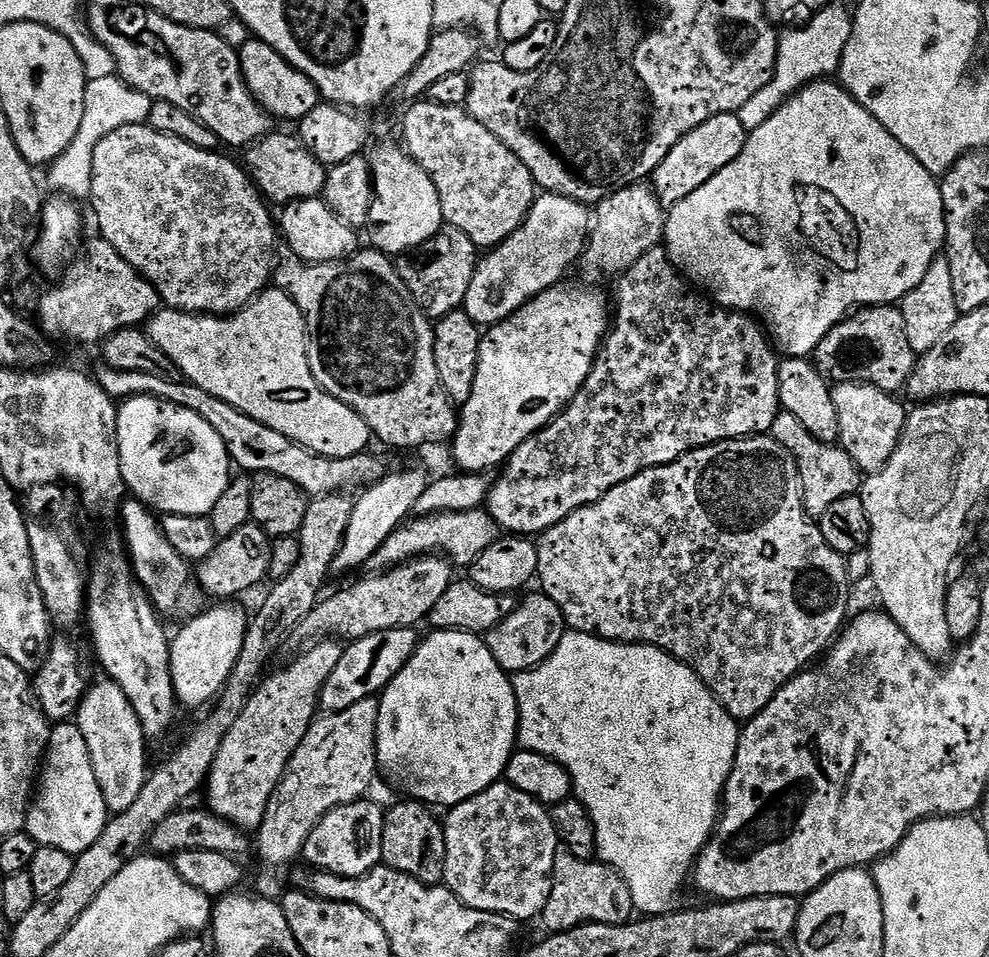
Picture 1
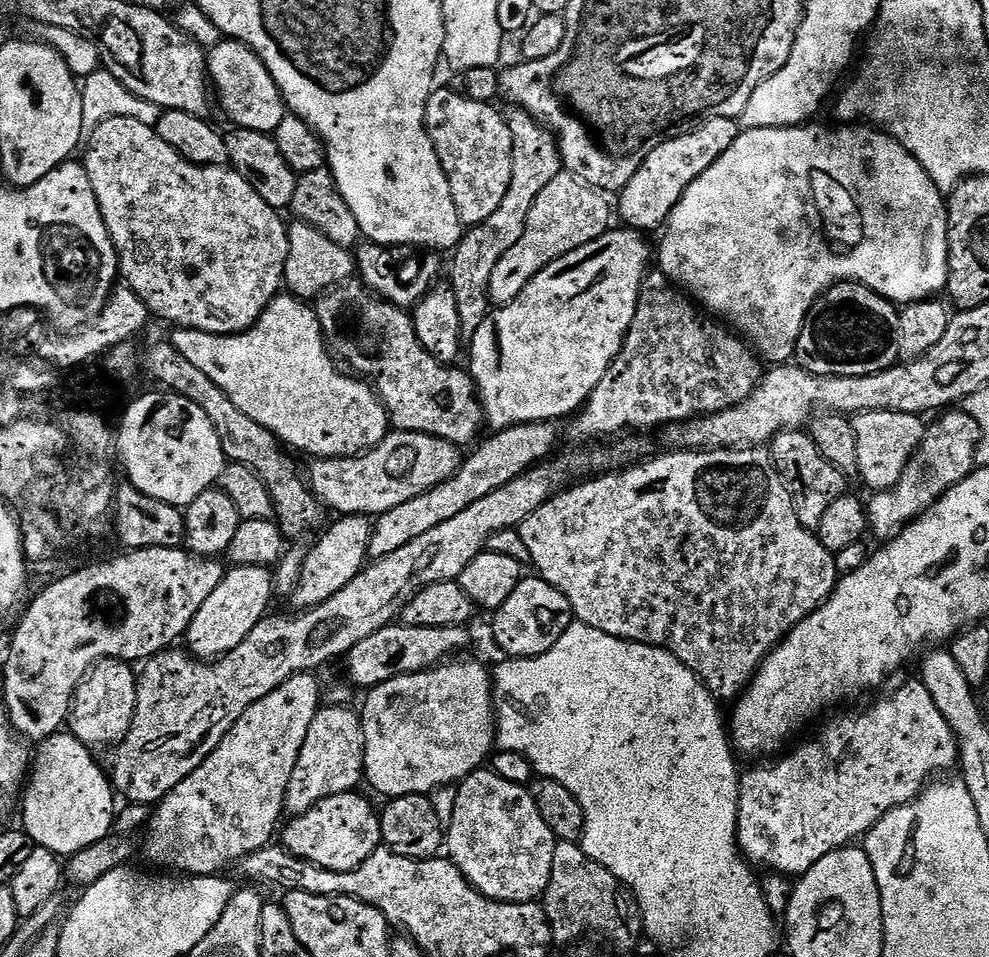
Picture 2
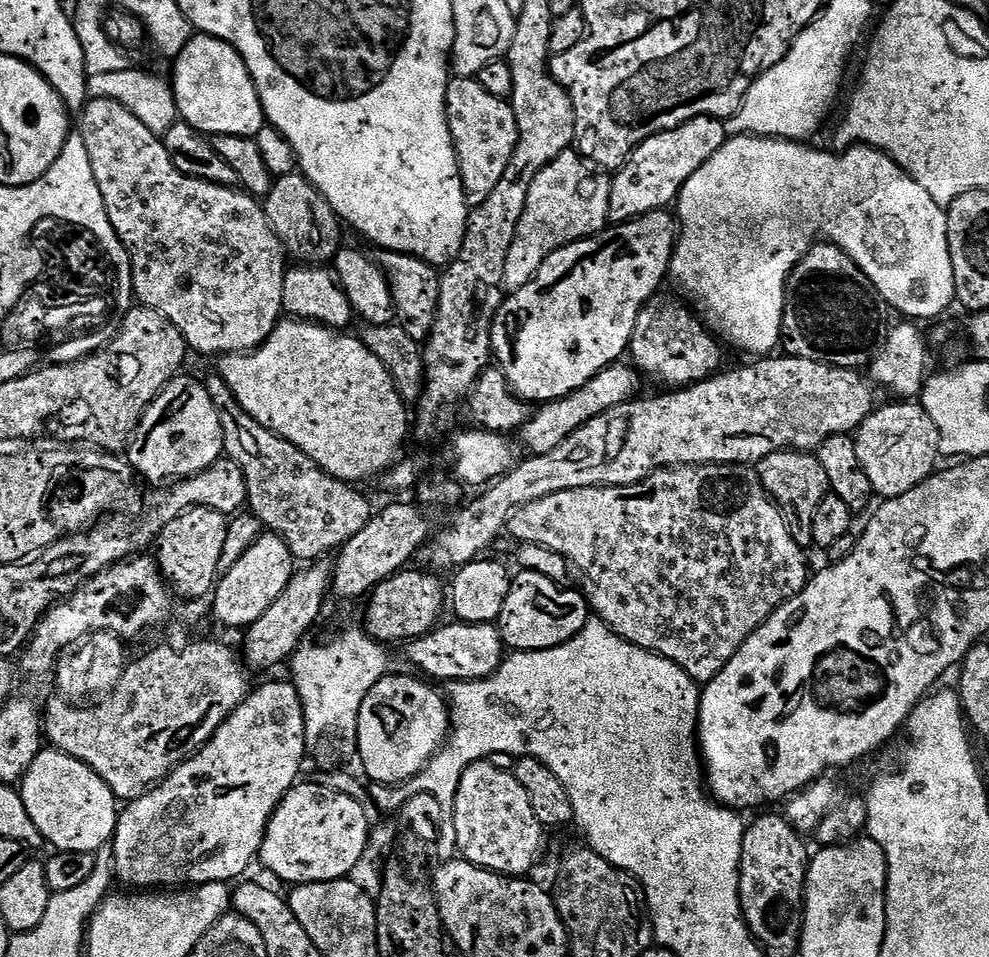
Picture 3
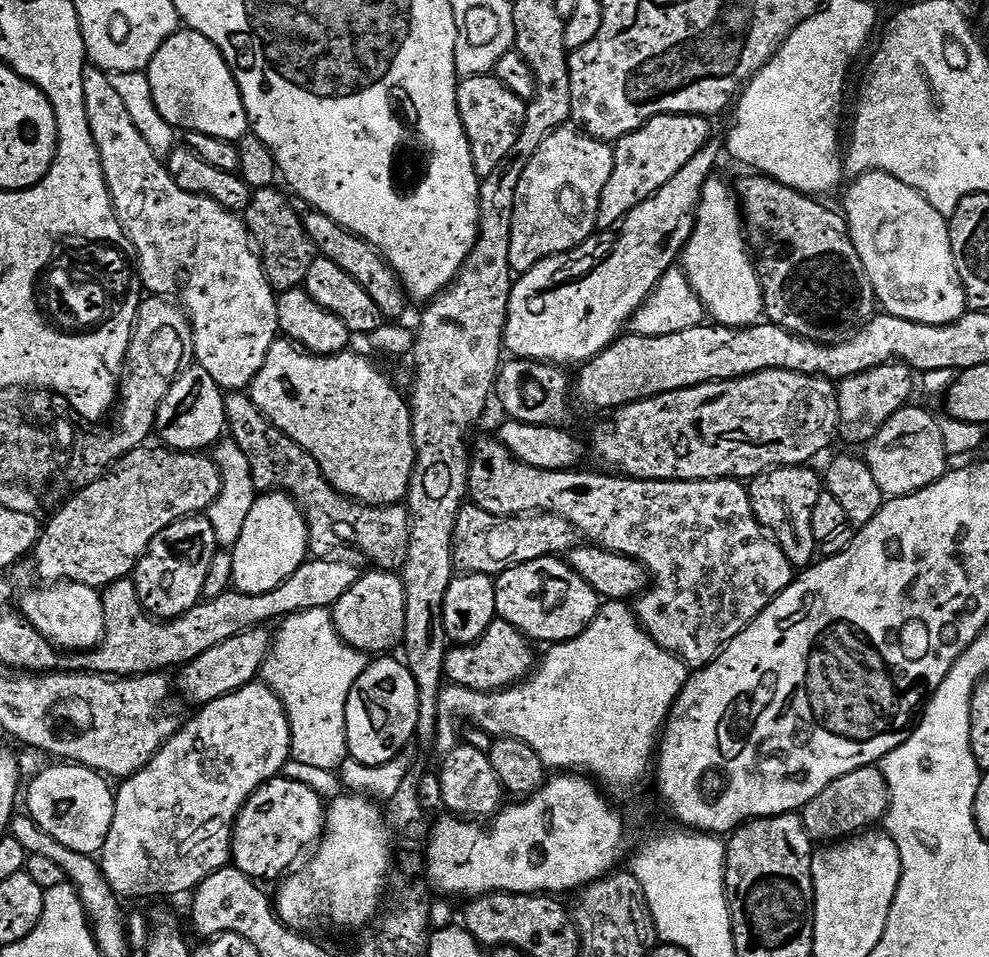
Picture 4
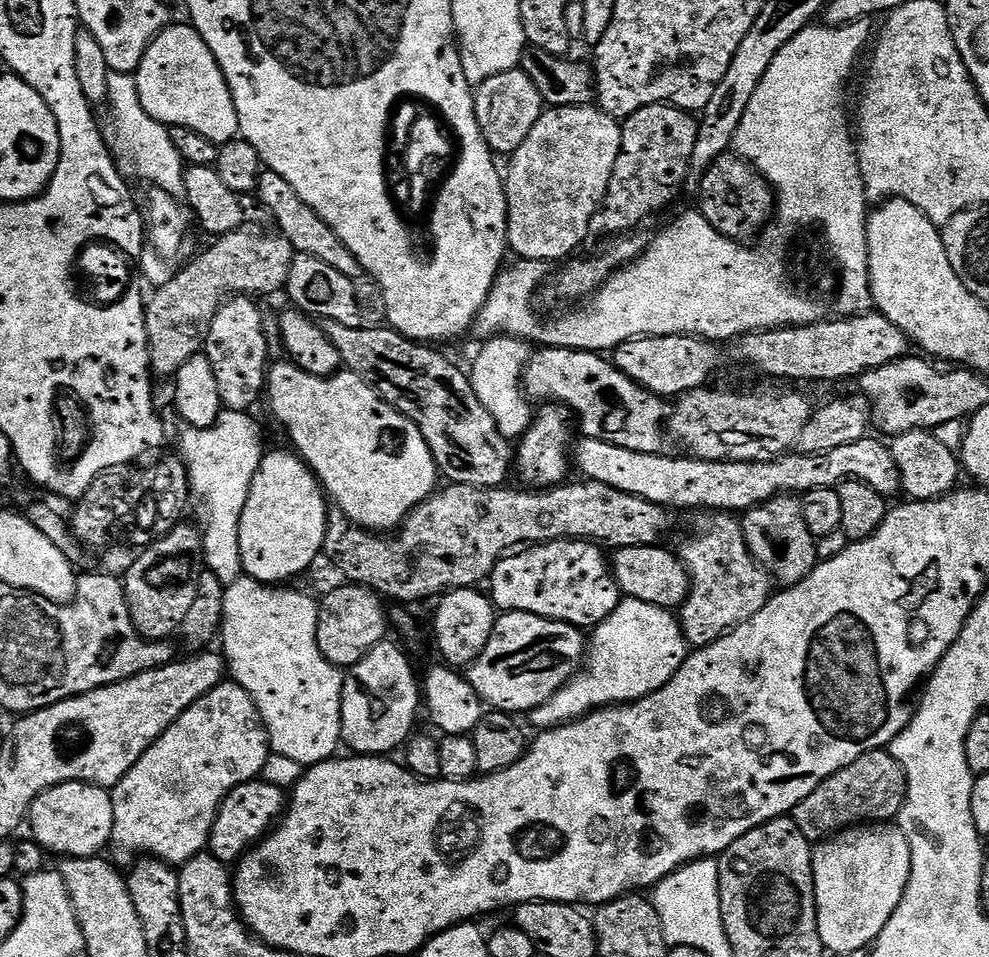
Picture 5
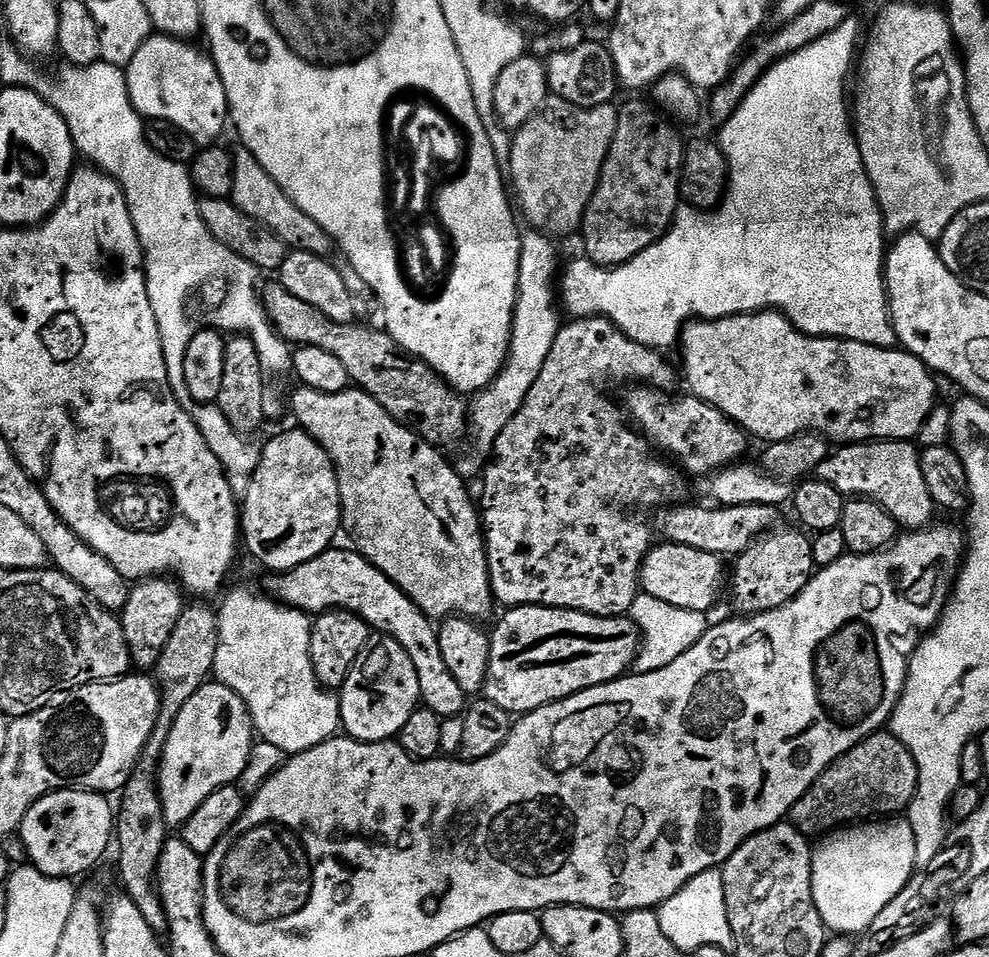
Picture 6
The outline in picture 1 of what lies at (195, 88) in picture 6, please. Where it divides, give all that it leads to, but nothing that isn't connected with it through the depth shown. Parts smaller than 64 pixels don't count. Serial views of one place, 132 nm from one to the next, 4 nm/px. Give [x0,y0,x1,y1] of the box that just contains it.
[238,38,322,122]

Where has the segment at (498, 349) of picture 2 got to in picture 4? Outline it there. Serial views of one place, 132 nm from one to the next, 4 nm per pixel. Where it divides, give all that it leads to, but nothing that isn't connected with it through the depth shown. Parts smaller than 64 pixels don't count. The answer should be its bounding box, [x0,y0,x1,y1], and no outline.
[504,142,722,366]

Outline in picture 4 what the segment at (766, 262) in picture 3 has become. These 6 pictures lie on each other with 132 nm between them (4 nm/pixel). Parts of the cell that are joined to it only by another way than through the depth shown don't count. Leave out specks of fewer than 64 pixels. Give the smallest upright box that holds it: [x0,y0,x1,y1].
[682,172,969,328]

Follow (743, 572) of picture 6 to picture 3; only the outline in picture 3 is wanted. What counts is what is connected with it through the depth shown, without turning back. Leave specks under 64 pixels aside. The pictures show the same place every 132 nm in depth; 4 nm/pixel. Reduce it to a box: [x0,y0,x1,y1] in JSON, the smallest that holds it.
[755,450,830,550]

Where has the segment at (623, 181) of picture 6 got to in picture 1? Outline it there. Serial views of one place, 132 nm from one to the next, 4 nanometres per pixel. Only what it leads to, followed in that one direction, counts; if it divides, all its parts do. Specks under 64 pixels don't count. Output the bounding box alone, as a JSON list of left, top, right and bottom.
[650,112,749,209]

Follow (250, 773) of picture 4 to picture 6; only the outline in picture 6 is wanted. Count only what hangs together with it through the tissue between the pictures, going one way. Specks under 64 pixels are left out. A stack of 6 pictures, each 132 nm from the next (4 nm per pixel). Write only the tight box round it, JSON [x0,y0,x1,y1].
[160,682,254,826]

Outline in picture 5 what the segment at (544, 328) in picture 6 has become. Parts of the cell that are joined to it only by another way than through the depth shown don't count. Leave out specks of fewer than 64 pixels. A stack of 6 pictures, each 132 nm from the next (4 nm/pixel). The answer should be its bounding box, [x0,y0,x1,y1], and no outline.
[470,335,534,441]

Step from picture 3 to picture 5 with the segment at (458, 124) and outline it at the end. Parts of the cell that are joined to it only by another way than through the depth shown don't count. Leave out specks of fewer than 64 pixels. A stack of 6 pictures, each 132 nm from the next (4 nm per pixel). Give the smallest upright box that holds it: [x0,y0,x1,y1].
[474,68,546,154]

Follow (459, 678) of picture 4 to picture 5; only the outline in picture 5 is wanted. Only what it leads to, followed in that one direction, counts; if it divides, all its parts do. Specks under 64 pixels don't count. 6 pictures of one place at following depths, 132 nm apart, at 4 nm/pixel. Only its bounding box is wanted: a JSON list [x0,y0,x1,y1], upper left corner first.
[466,612,586,714]

